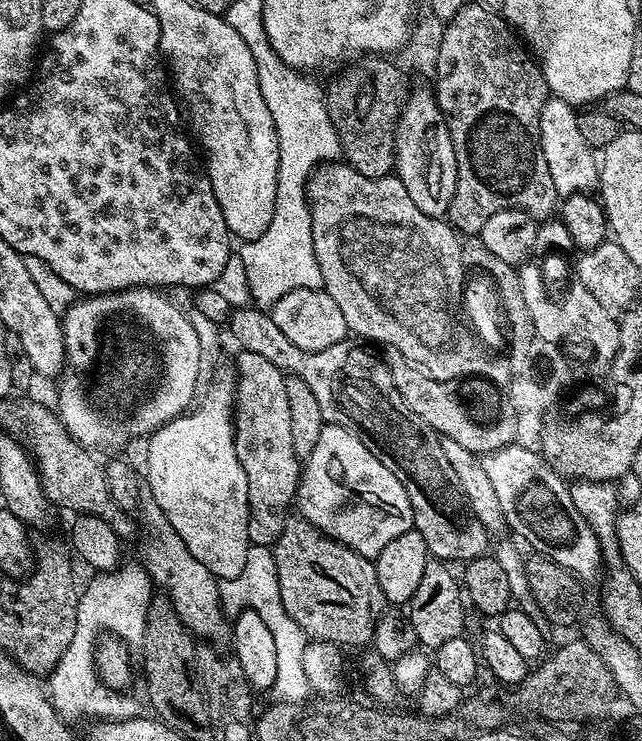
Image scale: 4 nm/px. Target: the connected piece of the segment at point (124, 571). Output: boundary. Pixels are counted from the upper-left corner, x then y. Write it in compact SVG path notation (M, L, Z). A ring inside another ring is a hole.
M121 563L111 572L93 575L88 585L83 585L78 602L78 622L74 630L74 642L60 656L56 669L47 677L46 688L57 712L65 718L71 716L96 716L100 720L131 720L137 715L136 704L123 691L107 688L96 675L94 645L99 628L109 628L113 637L125 642L143 641L148 617L150 597L154 585L139 563Z

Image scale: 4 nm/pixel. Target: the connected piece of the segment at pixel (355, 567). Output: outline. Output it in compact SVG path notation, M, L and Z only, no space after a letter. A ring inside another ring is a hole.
M299 514L289 515L286 526L282 526L278 542L271 545L271 550L274 566L278 570L278 590L282 594L282 604L286 606L286 614L298 622L305 637L328 640L331 644L341 646L371 645L378 618L386 610L386 601L382 586L378 586L376 565L369 557L358 554L345 544L339 544Z

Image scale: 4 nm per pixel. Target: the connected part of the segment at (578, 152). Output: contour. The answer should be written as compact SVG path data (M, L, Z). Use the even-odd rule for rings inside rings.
M549 97L539 116L538 139L559 197L589 193L599 185L599 161L593 148L579 131L577 111L573 105L556 97Z

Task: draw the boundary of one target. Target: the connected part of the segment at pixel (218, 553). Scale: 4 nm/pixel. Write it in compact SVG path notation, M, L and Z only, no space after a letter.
M231 379L216 380L212 384L212 389L205 394L204 401L193 412L188 410L176 416L170 422L162 425L161 428L157 428L146 440L146 443L148 443L148 480L146 476L146 486L152 491L154 502L158 502L158 506L162 506L162 514L166 514L166 518L170 518L170 526L174 526L174 530L178 530L182 542L186 542L186 550L190 550L190 554L194 554L194 558L198 558L198 562L202 562L202 566L206 566L206 570L210 570L210 574L214 574L220 580L229 580L238 574L242 574L242 570L246 566L246 554L250 547L248 542L248 487L246 486L246 470L242 470L242 466L236 457L234 438L232 437L233 427L233 381Z

